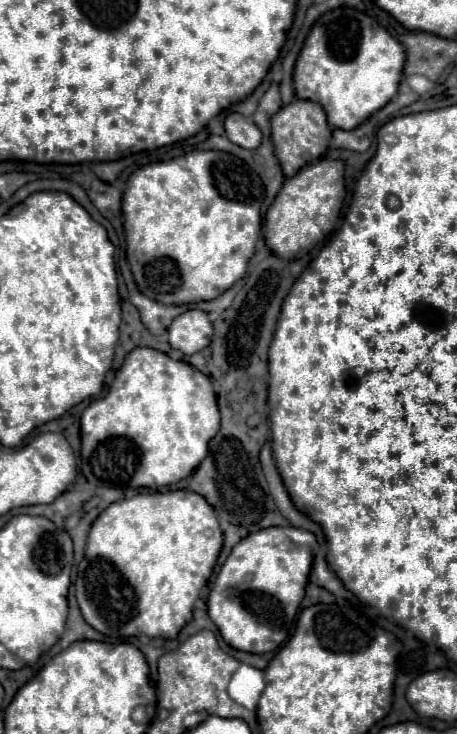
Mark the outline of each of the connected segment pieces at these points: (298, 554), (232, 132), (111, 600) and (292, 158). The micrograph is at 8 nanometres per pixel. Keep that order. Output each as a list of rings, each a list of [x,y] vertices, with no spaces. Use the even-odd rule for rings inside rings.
[[[268,527],[264,531],[244,537],[228,555],[216,583],[208,595],[208,615],[216,623],[226,645],[246,653],[268,653],[278,649],[292,633],[296,613],[304,599],[312,555],[318,549],[316,537],[306,529],[296,527]]]
[[[230,113],[224,121],[224,129],[226,129],[226,137],[244,149],[256,149],[260,145],[262,139],[260,129],[252,119],[240,113]]]
[[[142,491],[104,509],[92,523],[84,561],[78,565],[76,599],[88,625],[116,639],[150,635],[174,639],[192,619],[192,609],[216,565],[222,549],[222,531],[210,503],[194,491]]]
[[[294,99],[272,117],[272,143],[286,177],[294,177],[302,167],[320,159],[328,149],[330,137],[332,137],[332,131],[326,123],[324,109],[318,103]]]

